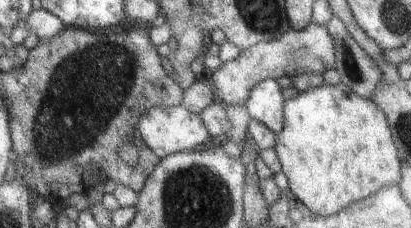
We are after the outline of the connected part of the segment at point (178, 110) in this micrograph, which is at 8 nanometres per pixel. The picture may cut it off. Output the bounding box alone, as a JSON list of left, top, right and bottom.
[140,105,211,158]

